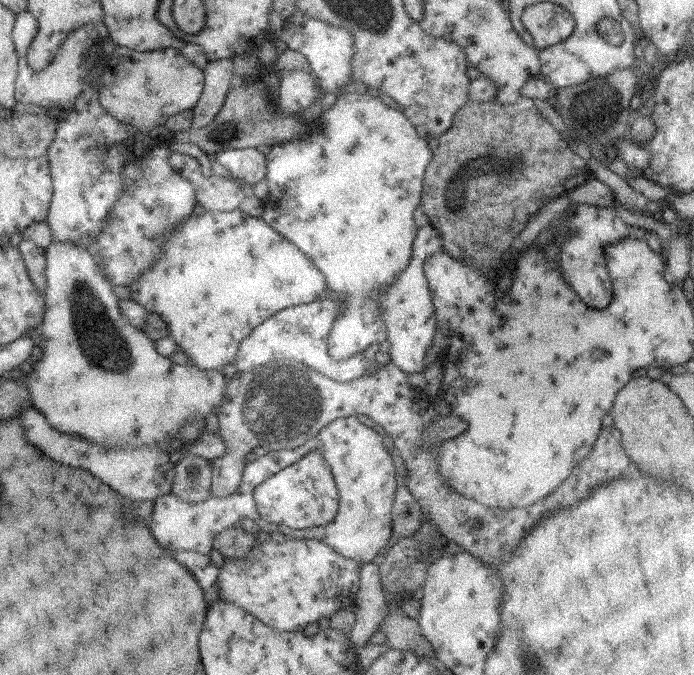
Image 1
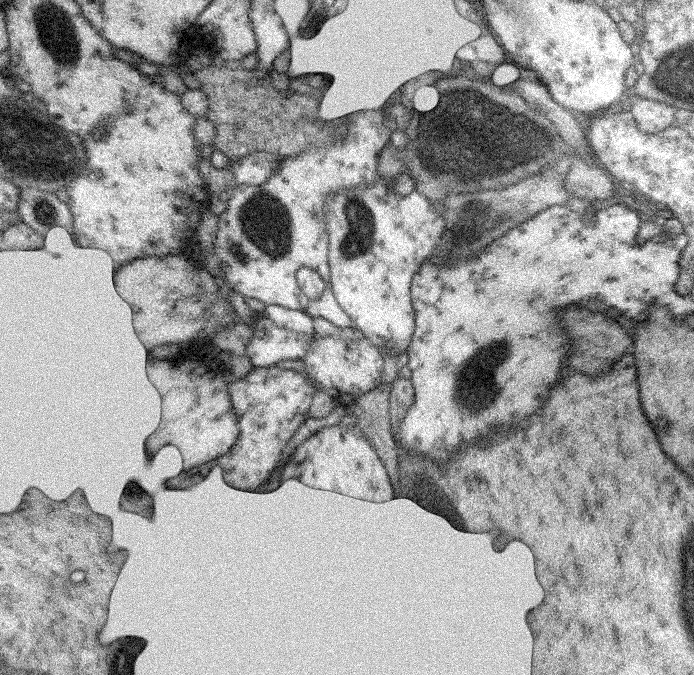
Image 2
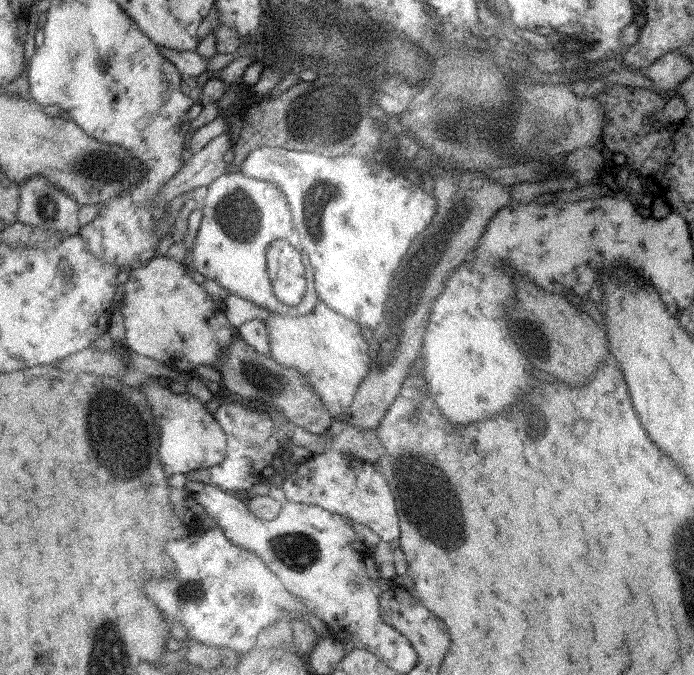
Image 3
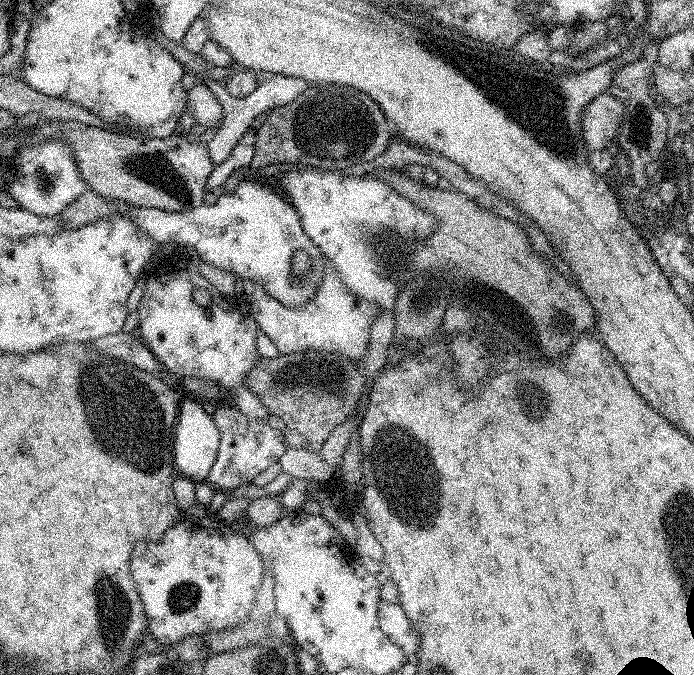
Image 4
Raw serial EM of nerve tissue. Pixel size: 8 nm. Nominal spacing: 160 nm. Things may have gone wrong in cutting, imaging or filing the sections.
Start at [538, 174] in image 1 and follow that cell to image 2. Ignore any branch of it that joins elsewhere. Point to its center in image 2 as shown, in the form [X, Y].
[472, 136]

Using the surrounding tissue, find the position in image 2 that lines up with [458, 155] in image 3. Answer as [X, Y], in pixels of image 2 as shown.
[458, 169]

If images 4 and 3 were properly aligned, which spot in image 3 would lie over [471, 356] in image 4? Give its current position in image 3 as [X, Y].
[465, 360]

